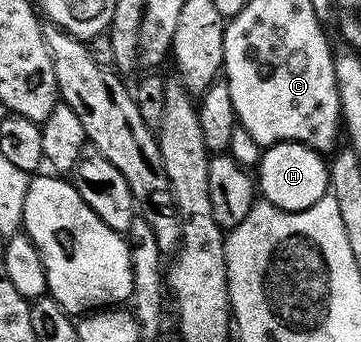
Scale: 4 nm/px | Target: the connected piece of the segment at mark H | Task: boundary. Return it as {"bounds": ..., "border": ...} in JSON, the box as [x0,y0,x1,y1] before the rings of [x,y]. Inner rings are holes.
{"bounds":[258,142,328,212],"border":[[[278,142],[266,147],[259,161],[258,193],[262,201],[273,204],[285,212],[301,212],[305,208],[313,208],[317,200],[328,197],[328,165],[328,159],[320,151],[309,148],[305,144]]]}

